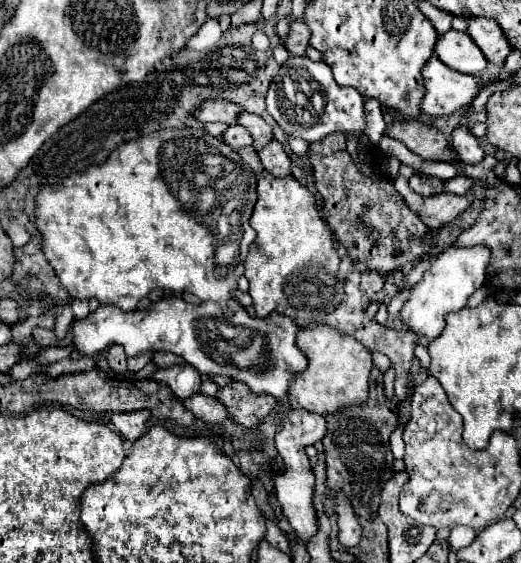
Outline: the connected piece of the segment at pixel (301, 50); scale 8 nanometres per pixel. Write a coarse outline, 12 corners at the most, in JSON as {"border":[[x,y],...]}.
{"border":[[292,21],[284,47],[306,55],[310,31],[304,21]]}

